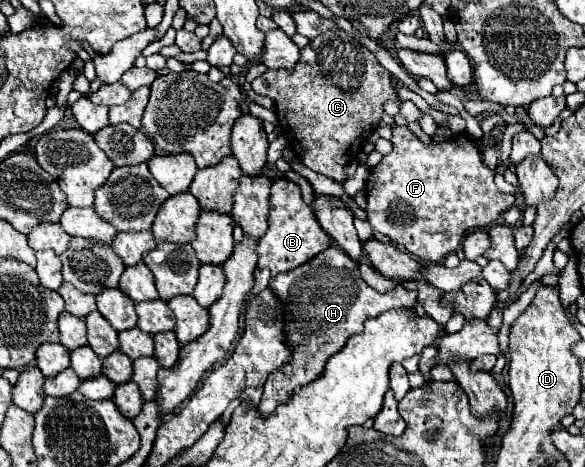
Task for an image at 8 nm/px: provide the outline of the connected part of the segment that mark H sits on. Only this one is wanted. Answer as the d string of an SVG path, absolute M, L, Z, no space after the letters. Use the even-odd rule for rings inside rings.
M328 247L288 273L280 273L270 281L270 289L284 309L284 337L286 345L292 349L292 357L286 367L274 371L264 385L264 393L258 403L258 411L264 415L274 413L278 405L290 401L296 387L306 387L308 383L316 381L324 371L328 357L336 355L350 335L362 333L362 323L366 319L388 309L412 309L416 305L416 293L402 289L402 285L388 293L378 293L372 289L360 277L358 265L336 247ZM300 347L304 347L304 351L300 351Z

